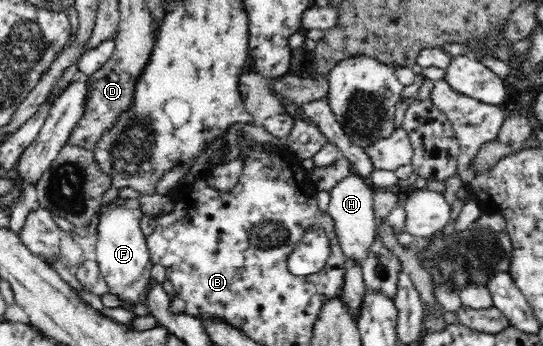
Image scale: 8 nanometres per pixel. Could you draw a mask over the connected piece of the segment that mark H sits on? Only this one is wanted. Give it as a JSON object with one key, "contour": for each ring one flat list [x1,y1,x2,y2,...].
{"contour":[[355,173,341,179,333,189,329,190,330,202,327,212,334,220,334,228,340,246,346,259,354,259,361,264,369,257,371,245,375,241,377,223,372,198,374,192,375,188,369,184,368,180,355,175]]}

